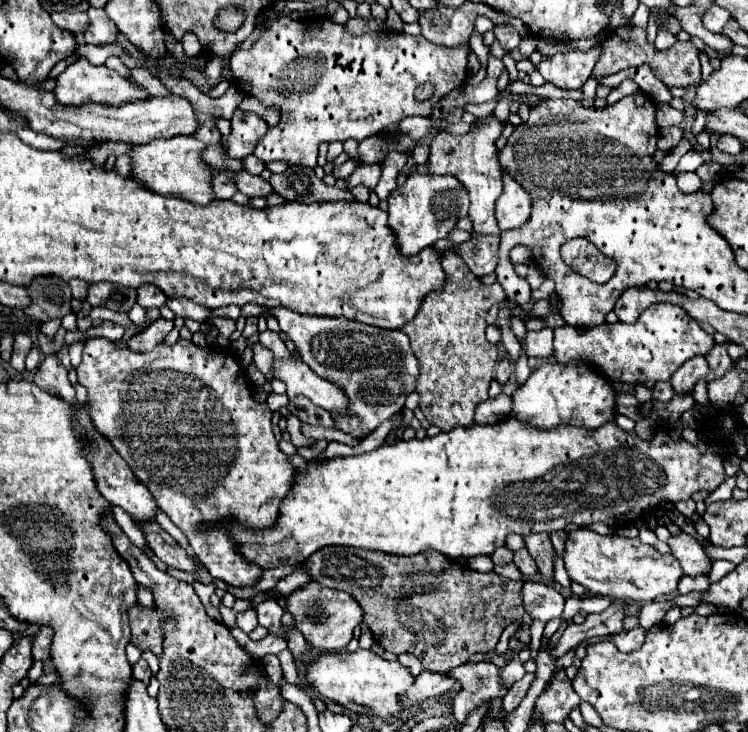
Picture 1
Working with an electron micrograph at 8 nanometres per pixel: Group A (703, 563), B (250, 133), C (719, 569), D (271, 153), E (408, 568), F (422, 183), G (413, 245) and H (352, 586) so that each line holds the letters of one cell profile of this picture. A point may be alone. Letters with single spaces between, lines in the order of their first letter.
A
B
C
D
E H
F G

